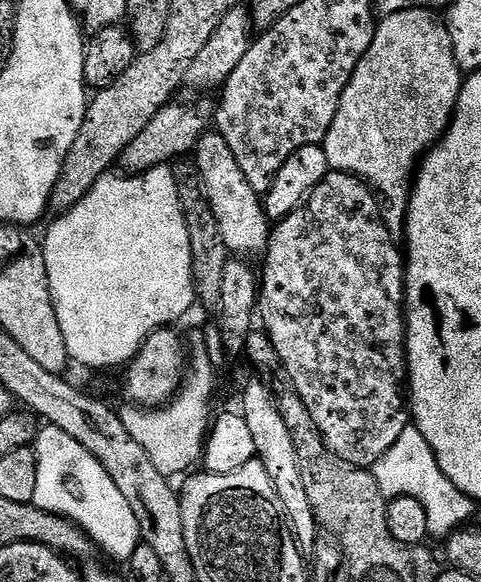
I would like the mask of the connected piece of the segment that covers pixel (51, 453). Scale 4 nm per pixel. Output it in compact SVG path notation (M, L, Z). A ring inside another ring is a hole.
M50 426L40 427L33 445L37 458L37 494L33 503L49 514L63 516L71 520L87 533L92 545L115 560L130 561L133 550L139 545L137 514L121 490L105 474L105 466L81 446L74 438L69 438L65 430Z

